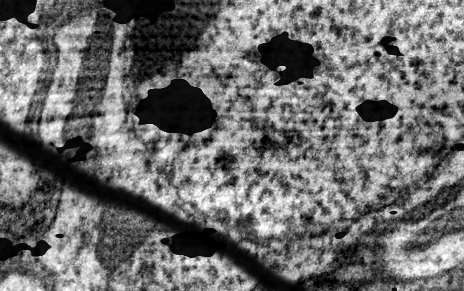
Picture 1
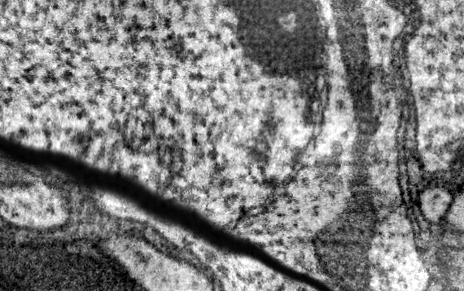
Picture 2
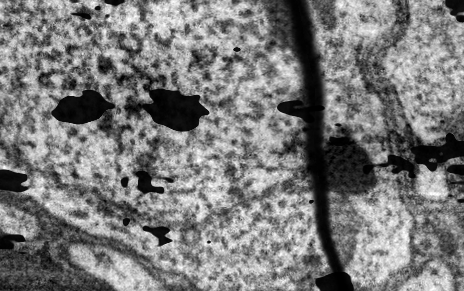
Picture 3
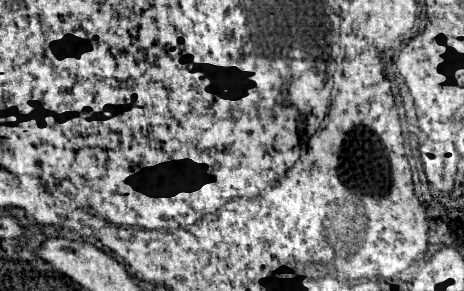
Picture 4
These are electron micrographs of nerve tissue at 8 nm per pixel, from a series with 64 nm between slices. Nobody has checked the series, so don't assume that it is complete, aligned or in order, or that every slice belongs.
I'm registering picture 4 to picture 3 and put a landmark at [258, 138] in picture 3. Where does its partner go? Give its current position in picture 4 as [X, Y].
[237, 144]

